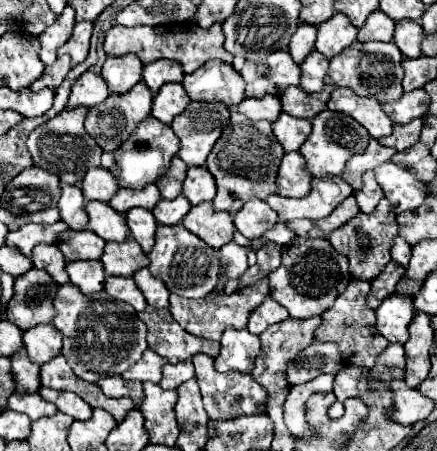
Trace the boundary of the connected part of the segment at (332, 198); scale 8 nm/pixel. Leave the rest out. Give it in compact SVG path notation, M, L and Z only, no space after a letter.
M322 176L312 178L310 192L304 198L292 200L278 194L272 194L266 198L268 206L276 210L280 220L294 220L294 218L308 218L308 220L320 220L328 216L348 194L352 194L352 188L344 184L340 176Z

